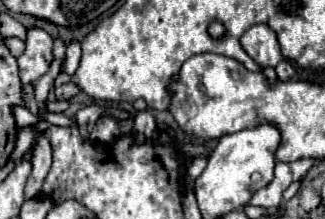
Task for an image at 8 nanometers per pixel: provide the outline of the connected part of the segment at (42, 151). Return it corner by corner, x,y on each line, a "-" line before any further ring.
40,137
36,141
36,149
34,149
34,155
30,161
32,161
32,173
26,183
26,199
34,199
36,195
40,195
42,183
52,165
52,149
50,149
50,143
46,141
46,137

